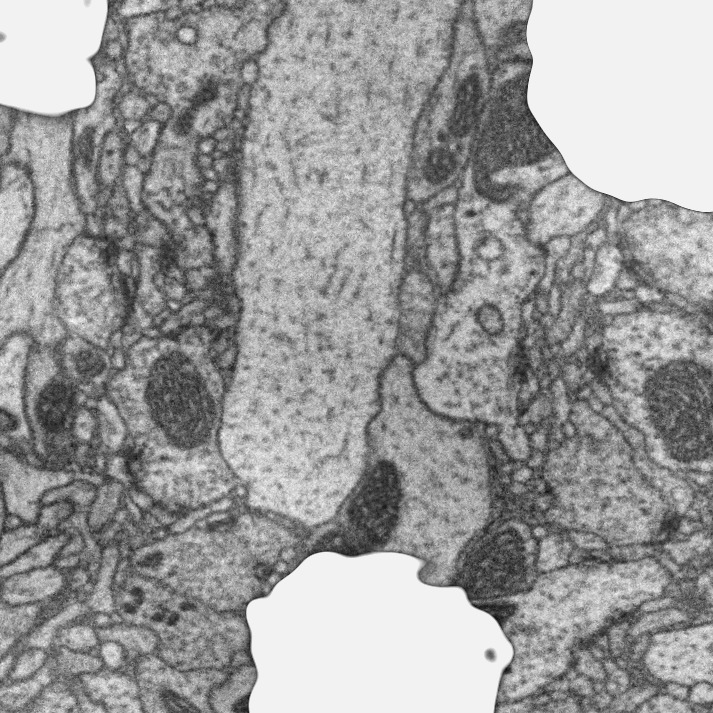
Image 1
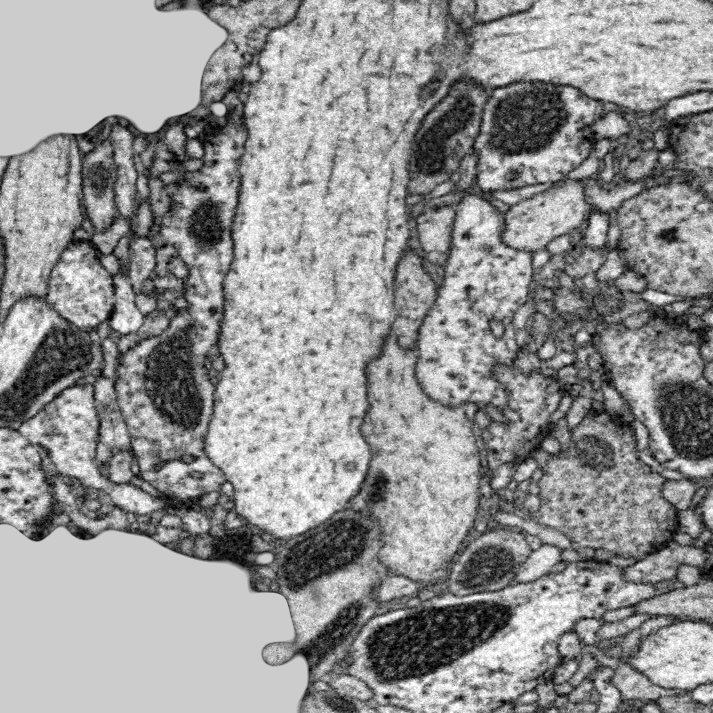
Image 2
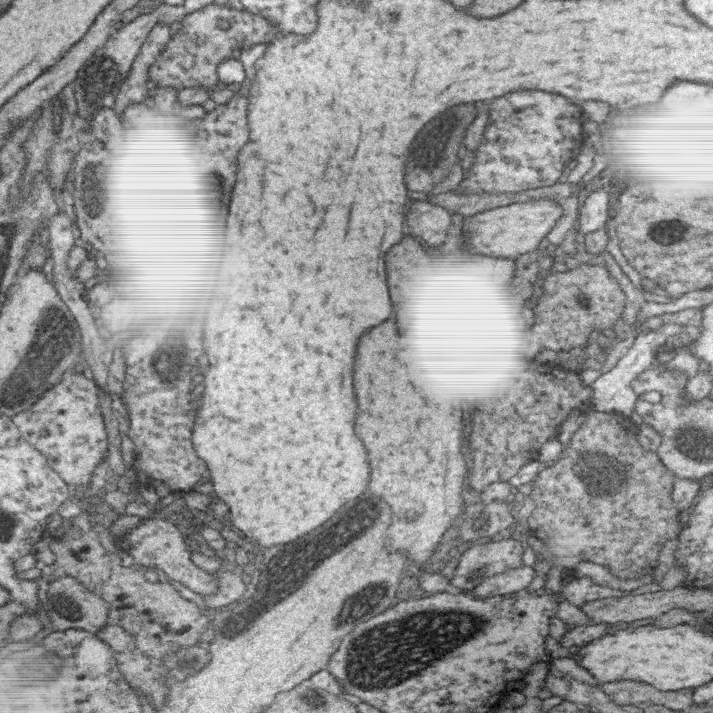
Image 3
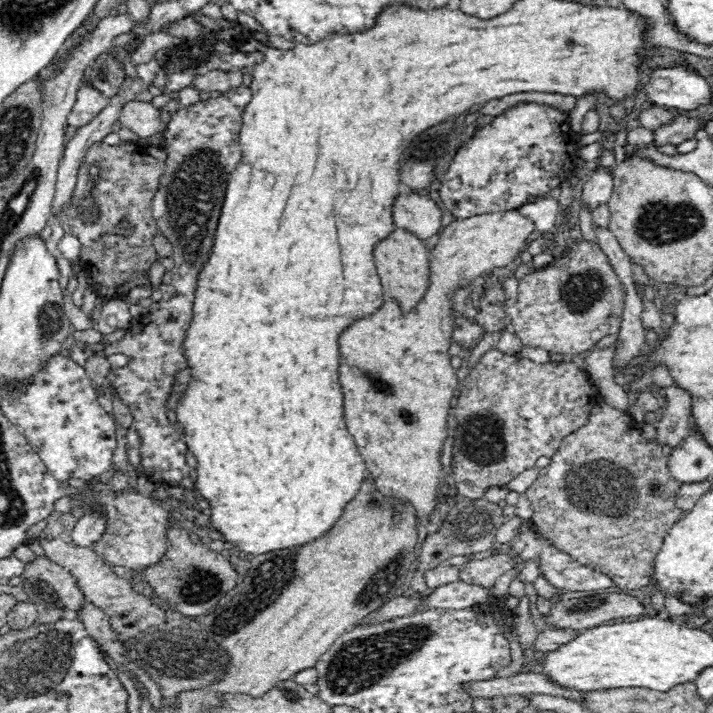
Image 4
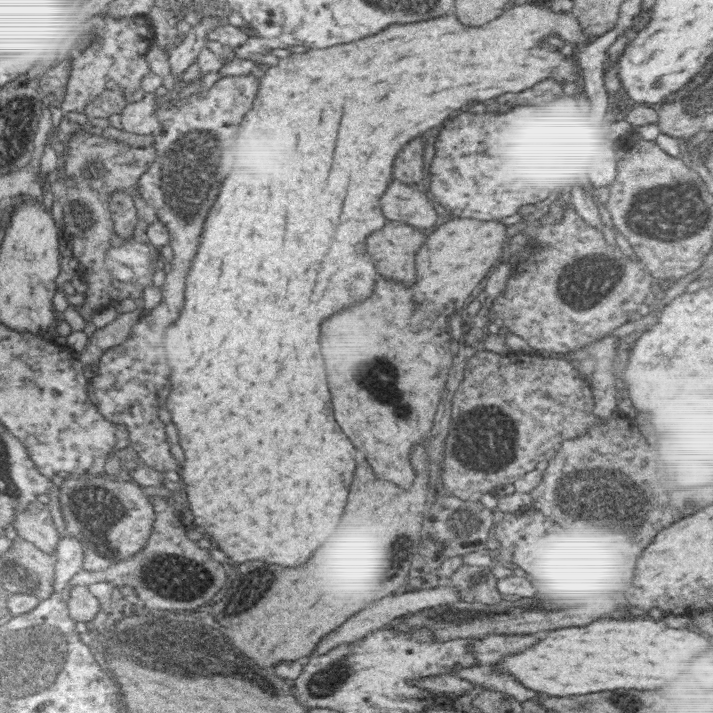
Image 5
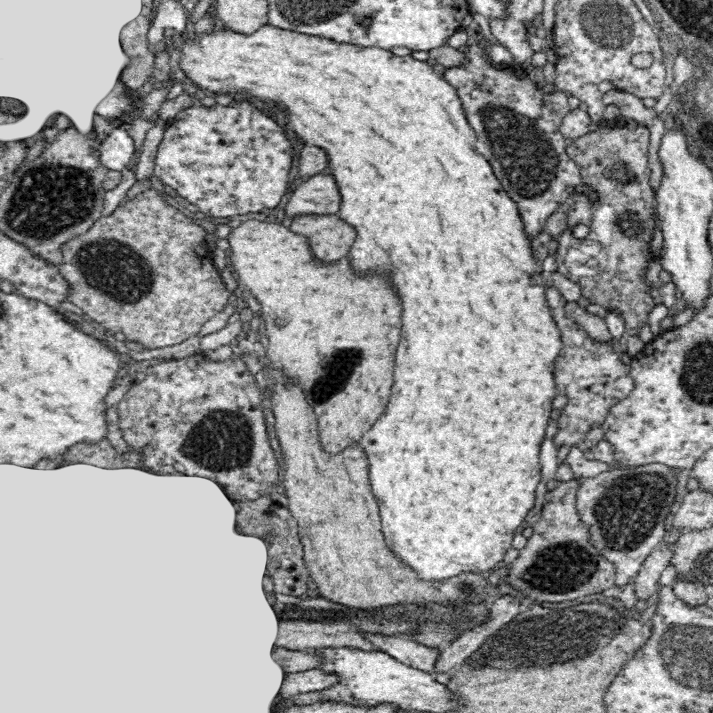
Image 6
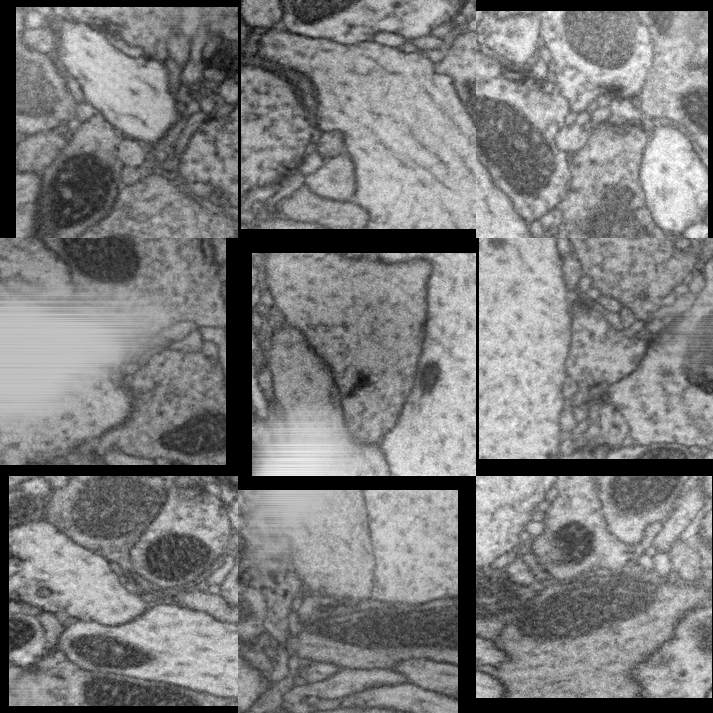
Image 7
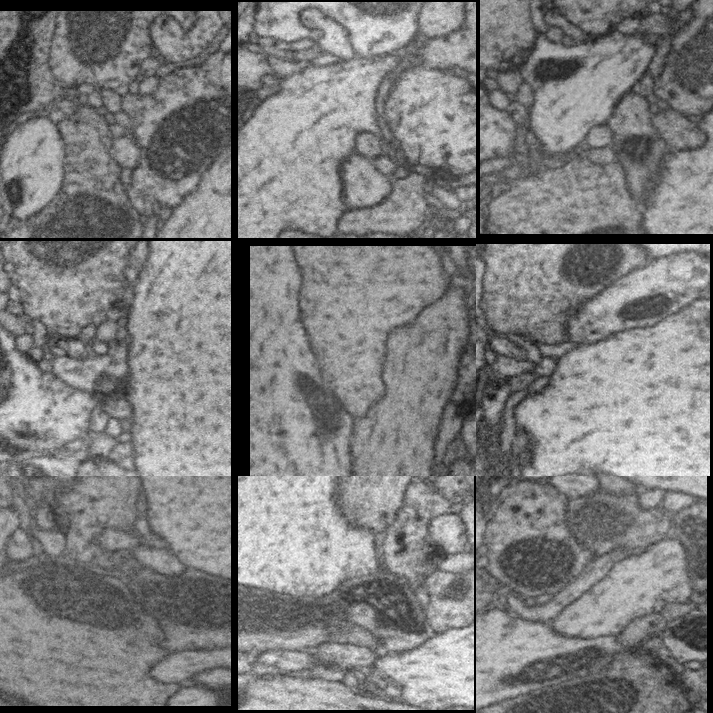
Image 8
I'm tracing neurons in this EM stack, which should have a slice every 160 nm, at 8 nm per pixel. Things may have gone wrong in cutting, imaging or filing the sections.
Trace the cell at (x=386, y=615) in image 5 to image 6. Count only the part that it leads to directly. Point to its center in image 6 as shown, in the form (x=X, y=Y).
(x=406, y=651)

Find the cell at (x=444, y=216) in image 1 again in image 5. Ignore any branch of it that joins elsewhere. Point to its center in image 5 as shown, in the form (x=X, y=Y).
(x=401, y=203)

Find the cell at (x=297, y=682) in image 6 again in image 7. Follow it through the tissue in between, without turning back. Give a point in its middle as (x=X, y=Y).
(x=347, y=681)

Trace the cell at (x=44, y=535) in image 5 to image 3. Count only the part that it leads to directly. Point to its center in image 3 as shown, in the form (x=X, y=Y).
(x=159, y=620)

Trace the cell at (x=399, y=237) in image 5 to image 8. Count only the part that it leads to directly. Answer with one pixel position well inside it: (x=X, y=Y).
(x=403, y=211)

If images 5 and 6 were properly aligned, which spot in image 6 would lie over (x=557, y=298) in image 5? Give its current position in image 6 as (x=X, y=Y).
(x=155, y=298)

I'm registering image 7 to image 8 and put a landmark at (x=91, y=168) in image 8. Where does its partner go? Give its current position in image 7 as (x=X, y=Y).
(x=608, y=167)

